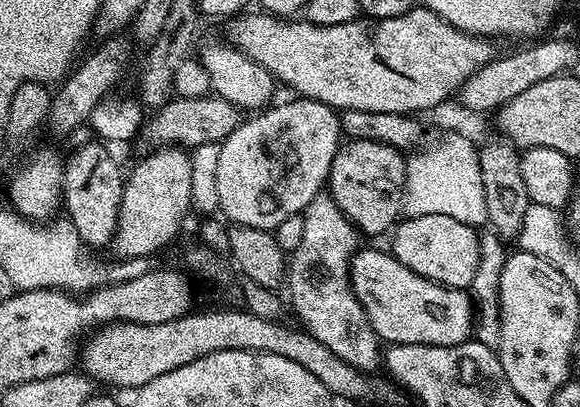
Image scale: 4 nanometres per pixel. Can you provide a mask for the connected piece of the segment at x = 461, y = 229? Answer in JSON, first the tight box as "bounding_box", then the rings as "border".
{"bounding_box":[391,213,478,288],"border":[[[427,213],[423,217],[405,217],[392,228],[393,247],[391,253],[407,269],[419,273],[419,277],[427,277],[444,287],[472,288],[473,278],[477,275],[477,235],[478,232],[468,227],[463,221],[455,221],[455,217],[443,217],[443,213]]]}

